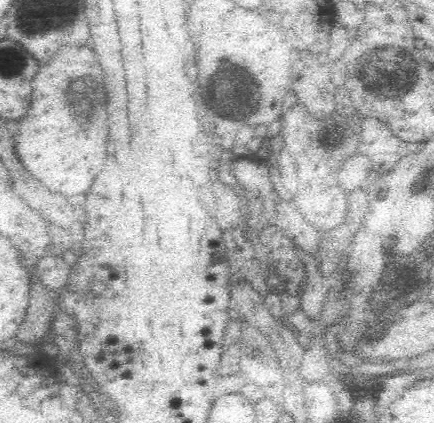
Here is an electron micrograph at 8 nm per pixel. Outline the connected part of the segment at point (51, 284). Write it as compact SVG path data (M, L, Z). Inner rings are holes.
M45 256L36 265L34 277L46 291L56 295L69 284L69 276L72 274L66 260L63 257Z

